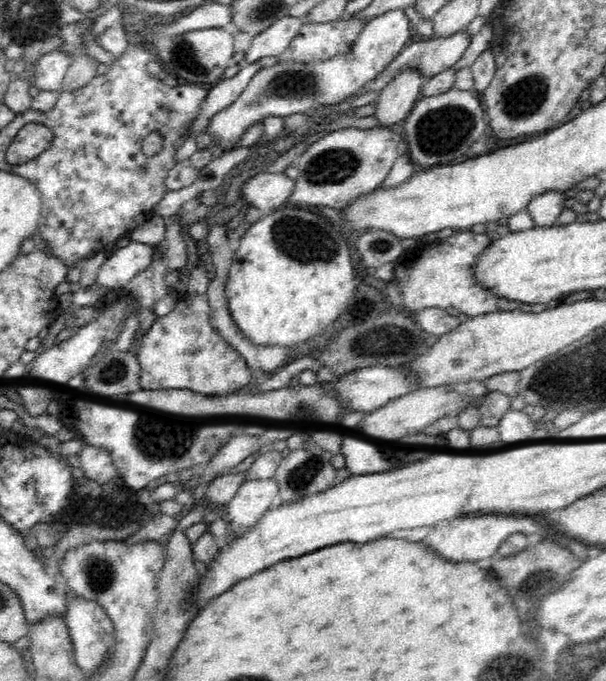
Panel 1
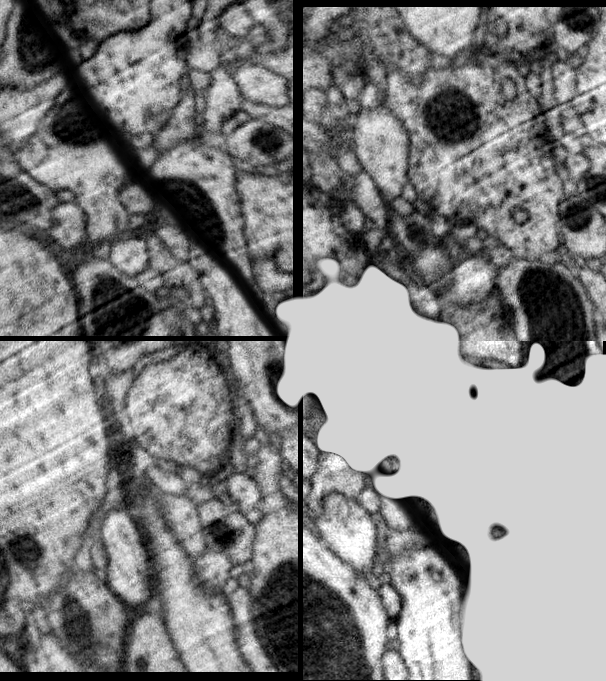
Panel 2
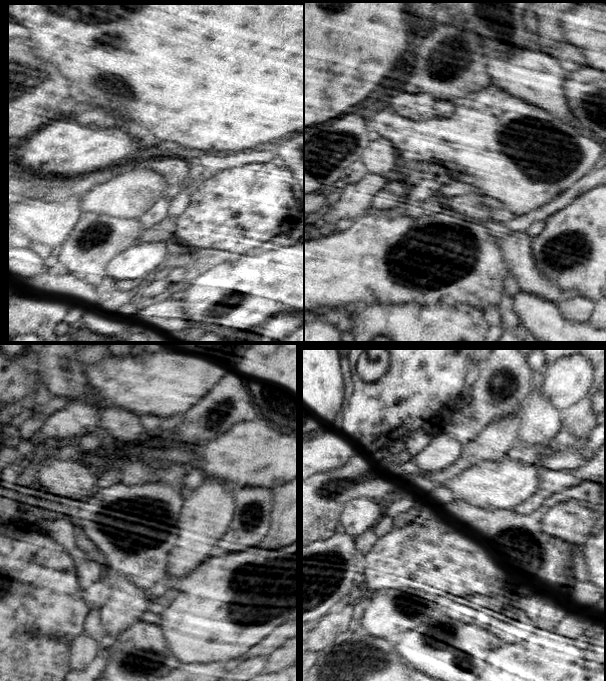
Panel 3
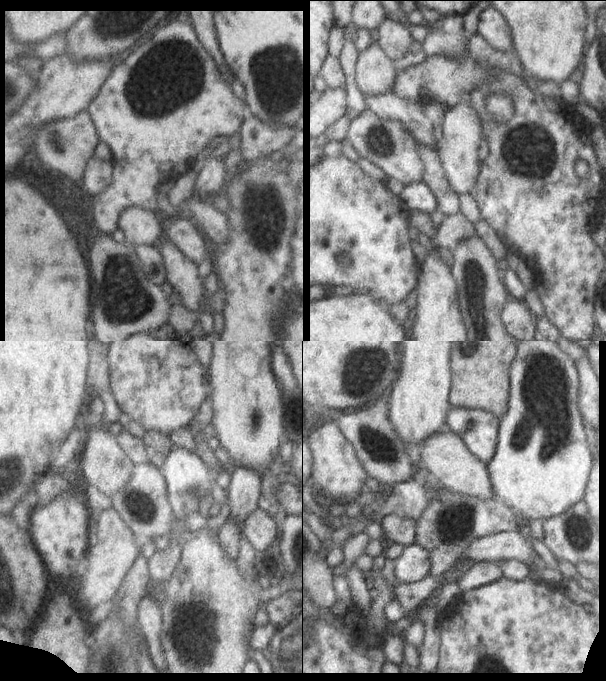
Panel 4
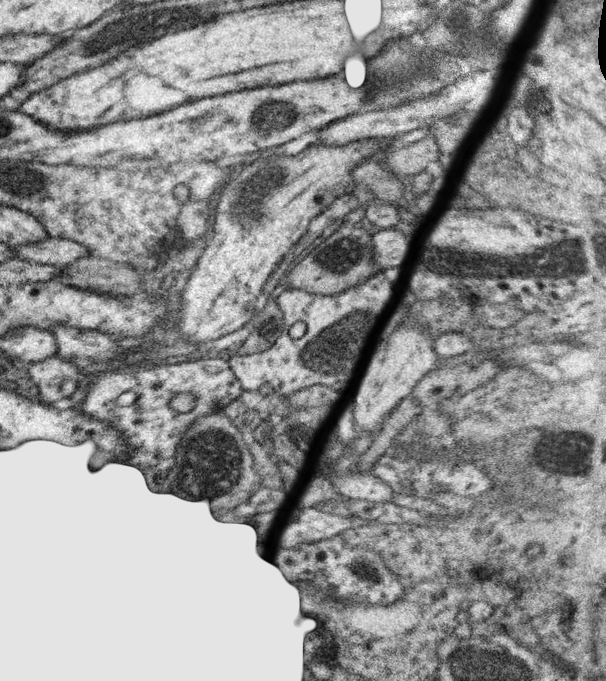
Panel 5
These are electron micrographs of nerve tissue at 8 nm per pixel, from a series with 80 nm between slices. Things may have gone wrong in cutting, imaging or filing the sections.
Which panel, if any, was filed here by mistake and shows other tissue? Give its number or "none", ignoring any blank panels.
5

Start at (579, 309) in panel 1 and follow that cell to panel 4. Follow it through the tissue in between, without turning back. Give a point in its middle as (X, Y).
(259, 528)

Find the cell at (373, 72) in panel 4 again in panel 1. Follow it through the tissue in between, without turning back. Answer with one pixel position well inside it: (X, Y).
(59, 364)

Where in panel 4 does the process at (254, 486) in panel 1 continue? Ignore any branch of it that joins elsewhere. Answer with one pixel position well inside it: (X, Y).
(141, 226)

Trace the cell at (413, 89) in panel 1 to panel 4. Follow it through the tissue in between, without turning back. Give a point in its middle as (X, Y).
(446, 457)

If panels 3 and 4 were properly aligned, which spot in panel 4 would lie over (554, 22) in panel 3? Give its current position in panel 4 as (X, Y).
(29, 38)

